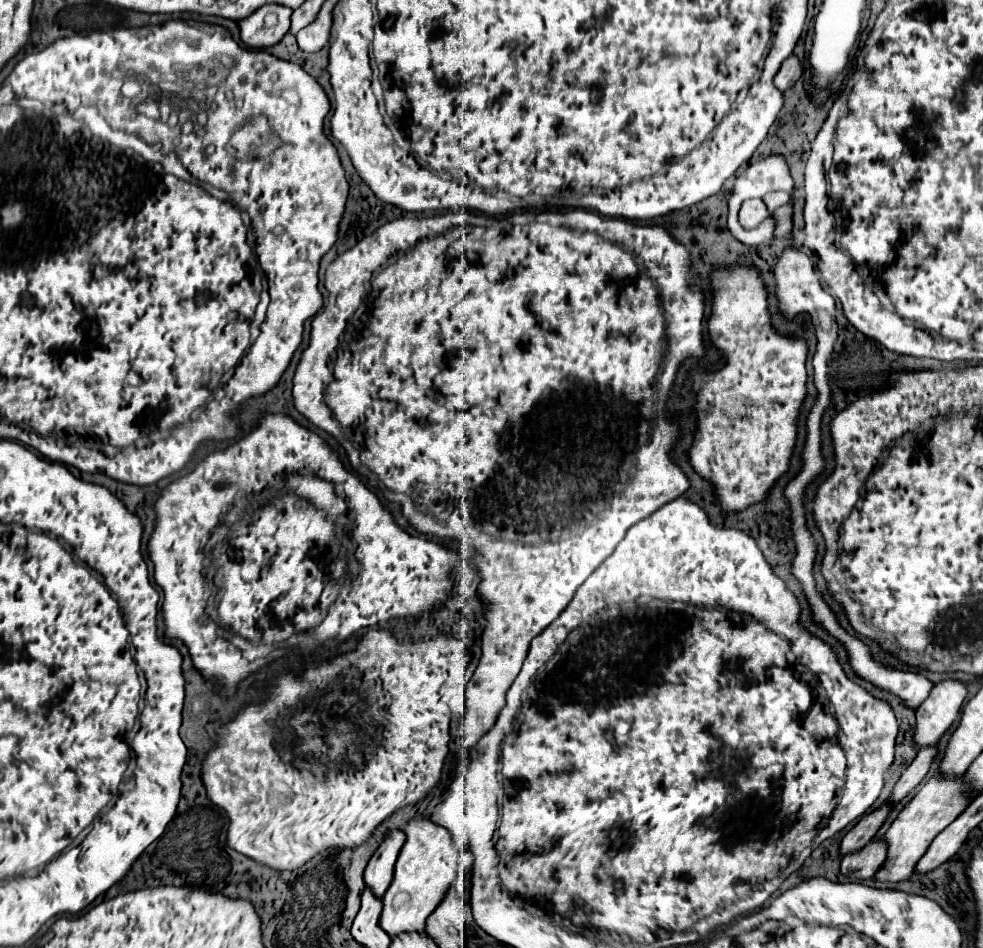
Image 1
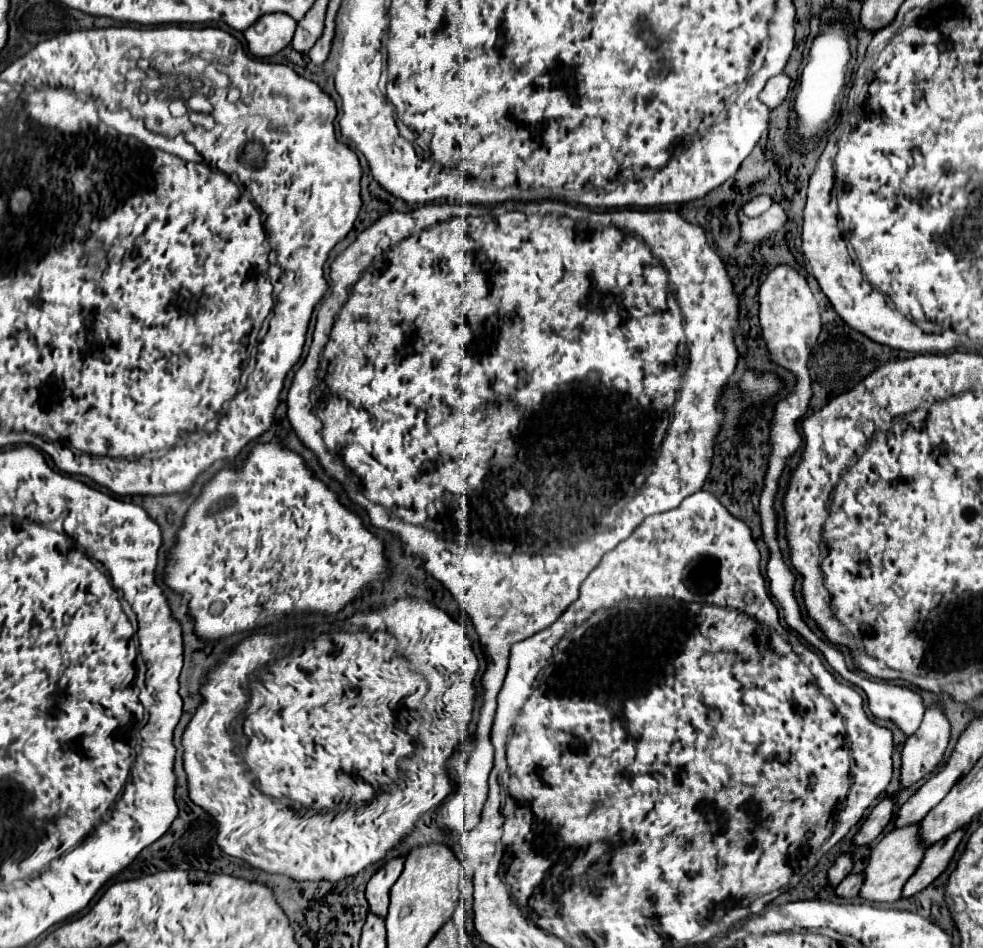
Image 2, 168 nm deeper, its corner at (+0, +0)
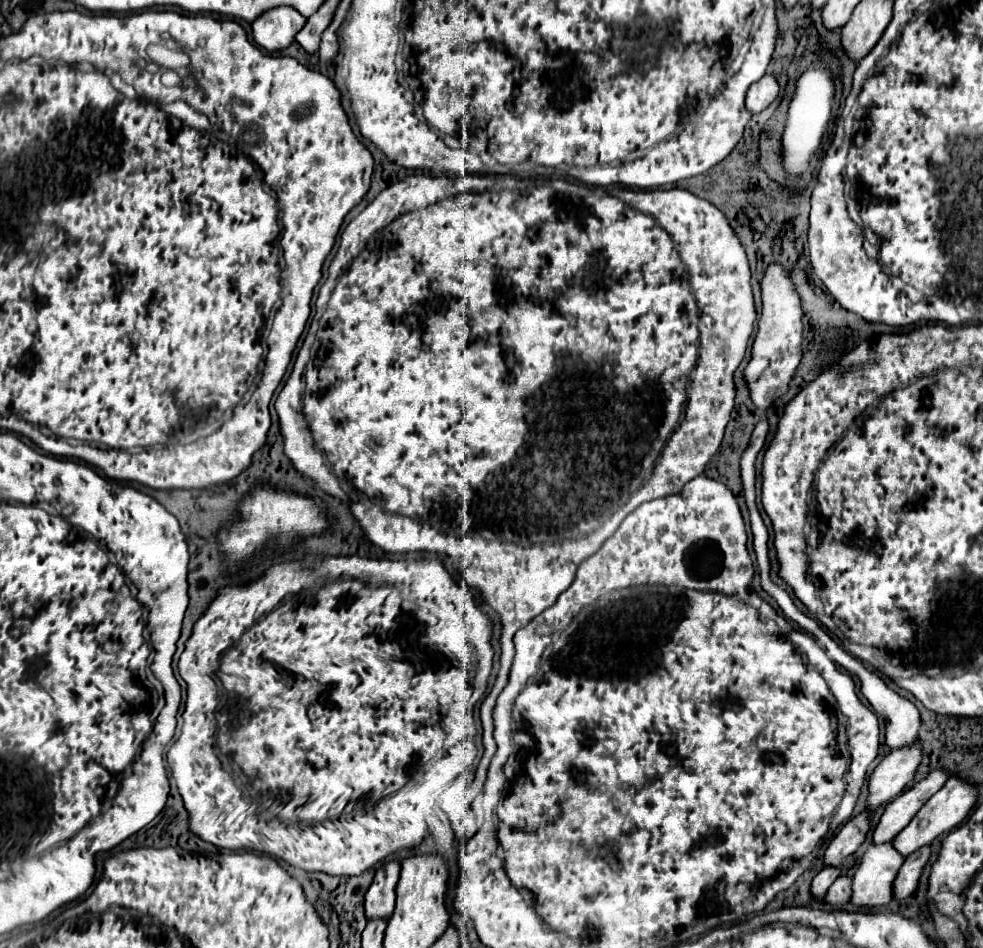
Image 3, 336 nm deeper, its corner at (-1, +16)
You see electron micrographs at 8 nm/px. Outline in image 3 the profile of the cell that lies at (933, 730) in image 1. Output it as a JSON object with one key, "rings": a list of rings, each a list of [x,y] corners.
{"rings":[[[919,742],[911,748],[893,750],[881,764],[873,770],[869,778],[869,796],[867,796],[867,810],[873,814],[879,806],[889,804],[895,800],[905,786],[913,780],[917,766],[921,762],[923,752],[919,750]]]}

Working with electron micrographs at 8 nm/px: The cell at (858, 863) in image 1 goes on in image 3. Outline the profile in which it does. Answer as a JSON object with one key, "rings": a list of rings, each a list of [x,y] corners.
{"rings":[[[839,876],[833,886],[829,888],[827,896],[825,896],[825,904],[829,906],[841,906],[847,904],[851,900],[851,878],[847,876]]]}

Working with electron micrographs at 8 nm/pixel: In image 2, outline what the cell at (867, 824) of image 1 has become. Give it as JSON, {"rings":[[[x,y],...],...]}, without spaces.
{"rings":[[[852,852],[840,854],[840,856],[836,858],[836,862],[834,862],[834,866],[828,870],[828,880],[830,880],[830,884],[836,886],[836,884],[852,870],[852,866],[854,866],[854,862],[852,862]]]}

